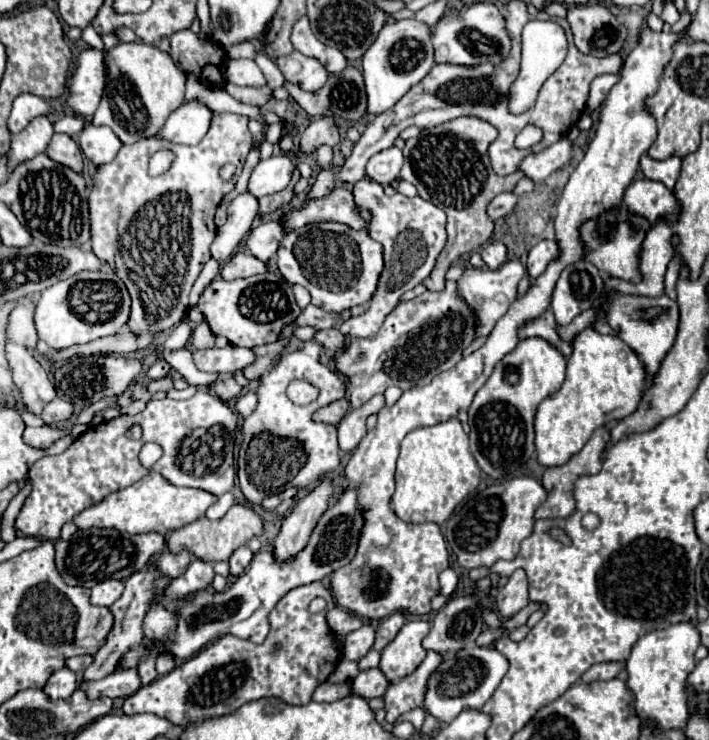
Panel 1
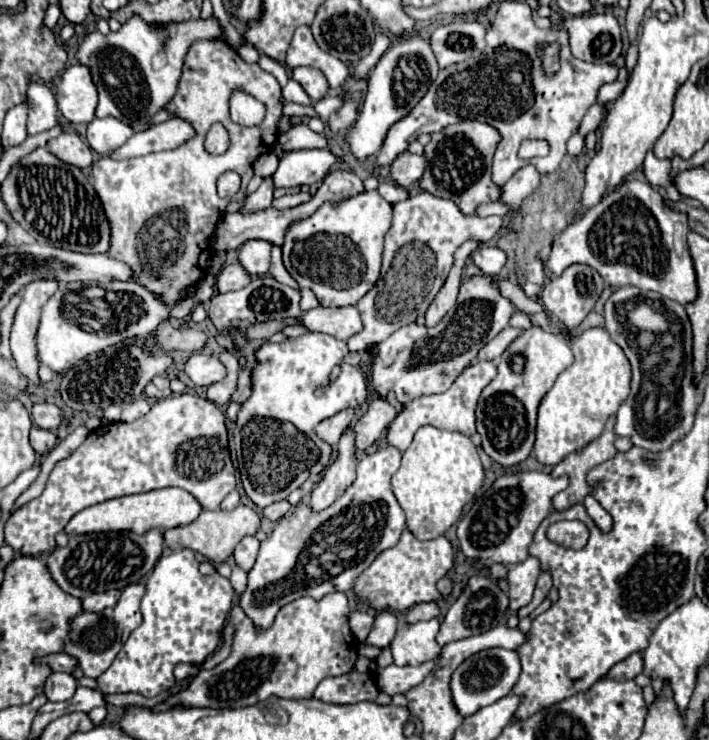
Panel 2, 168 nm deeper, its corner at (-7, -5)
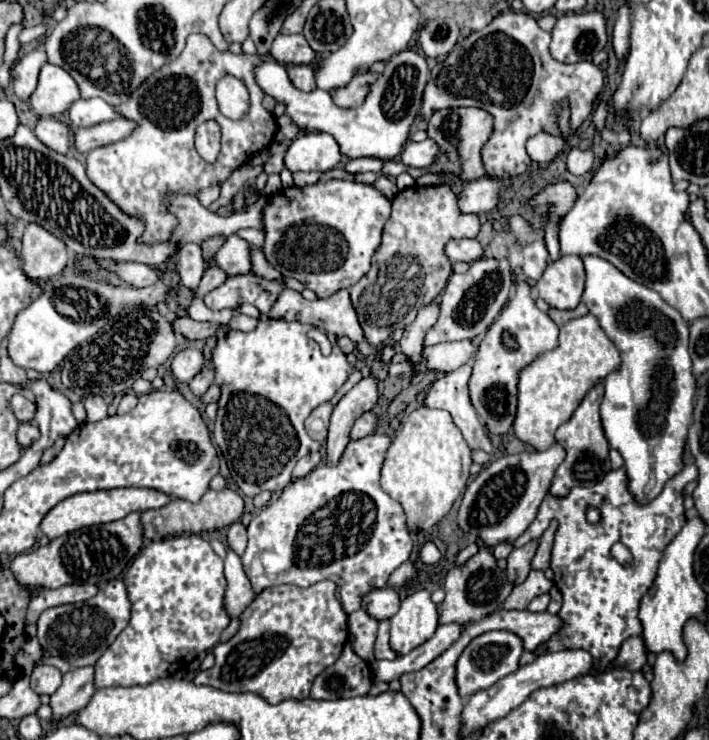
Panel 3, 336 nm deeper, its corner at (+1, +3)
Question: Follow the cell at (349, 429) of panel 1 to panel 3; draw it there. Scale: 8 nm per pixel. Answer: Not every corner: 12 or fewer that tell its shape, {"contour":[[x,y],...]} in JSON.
{"contour":[[364,412],[350,432],[352,440],[376,430],[376,414]]}

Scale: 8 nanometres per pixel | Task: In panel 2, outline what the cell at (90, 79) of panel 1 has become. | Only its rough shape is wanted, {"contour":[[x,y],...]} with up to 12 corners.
{"contour":[[86,66],[56,82],[58,112],[74,124],[94,118],[98,92]]}

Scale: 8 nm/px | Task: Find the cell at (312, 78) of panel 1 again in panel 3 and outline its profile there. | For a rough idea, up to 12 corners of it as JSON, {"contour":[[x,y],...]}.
{"contour":[[288,66],[292,84],[302,92],[316,88],[312,66]]}

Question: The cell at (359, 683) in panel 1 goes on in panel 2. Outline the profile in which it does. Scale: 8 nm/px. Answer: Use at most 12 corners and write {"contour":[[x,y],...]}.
{"contour":[[440,656],[420,666],[378,668],[382,692],[406,694],[438,664]]}

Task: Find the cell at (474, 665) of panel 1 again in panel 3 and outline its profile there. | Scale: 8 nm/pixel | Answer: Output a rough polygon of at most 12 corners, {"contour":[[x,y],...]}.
{"contour":[[506,630],[474,638],[456,662],[460,698],[518,668],[522,640]]}

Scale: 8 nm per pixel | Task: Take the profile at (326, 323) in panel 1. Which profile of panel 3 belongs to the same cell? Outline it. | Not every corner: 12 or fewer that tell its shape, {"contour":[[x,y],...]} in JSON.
{"contour":[[190,316],[172,322],[174,334],[188,340],[216,336],[220,324],[196,322]]}

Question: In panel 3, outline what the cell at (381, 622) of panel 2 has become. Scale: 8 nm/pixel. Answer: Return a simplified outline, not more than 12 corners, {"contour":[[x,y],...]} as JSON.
{"contour":[[394,588],[364,596],[364,610],[376,620],[390,620],[400,608]]}

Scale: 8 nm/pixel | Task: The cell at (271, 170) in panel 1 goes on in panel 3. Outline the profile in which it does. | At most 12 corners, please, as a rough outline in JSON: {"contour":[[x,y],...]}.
{"contour":[[324,132],[294,138],[284,154],[290,172],[326,172],[342,160]]}

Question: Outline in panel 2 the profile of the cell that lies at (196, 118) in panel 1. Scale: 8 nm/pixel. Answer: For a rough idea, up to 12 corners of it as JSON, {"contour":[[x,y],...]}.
{"contour":[[172,118],[136,132],[108,158],[124,160],[178,148],[194,130]]}

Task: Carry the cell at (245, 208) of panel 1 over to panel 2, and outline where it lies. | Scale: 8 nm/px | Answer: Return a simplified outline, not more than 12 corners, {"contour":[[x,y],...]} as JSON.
{"contour":[[264,178],[260,188],[248,196],[240,212],[268,208],[276,186]]}

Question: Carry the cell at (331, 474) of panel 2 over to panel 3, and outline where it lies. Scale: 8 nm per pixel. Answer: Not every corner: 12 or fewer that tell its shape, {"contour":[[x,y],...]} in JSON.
{"contour":[[362,378],[330,418],[326,464],[336,466],[352,424],[378,402],[374,378]]}

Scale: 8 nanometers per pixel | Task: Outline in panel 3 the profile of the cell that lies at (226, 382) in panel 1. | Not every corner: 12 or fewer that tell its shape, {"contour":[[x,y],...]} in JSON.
{"contour":[[204,368],[190,380],[194,396],[214,384],[214,370]]}

